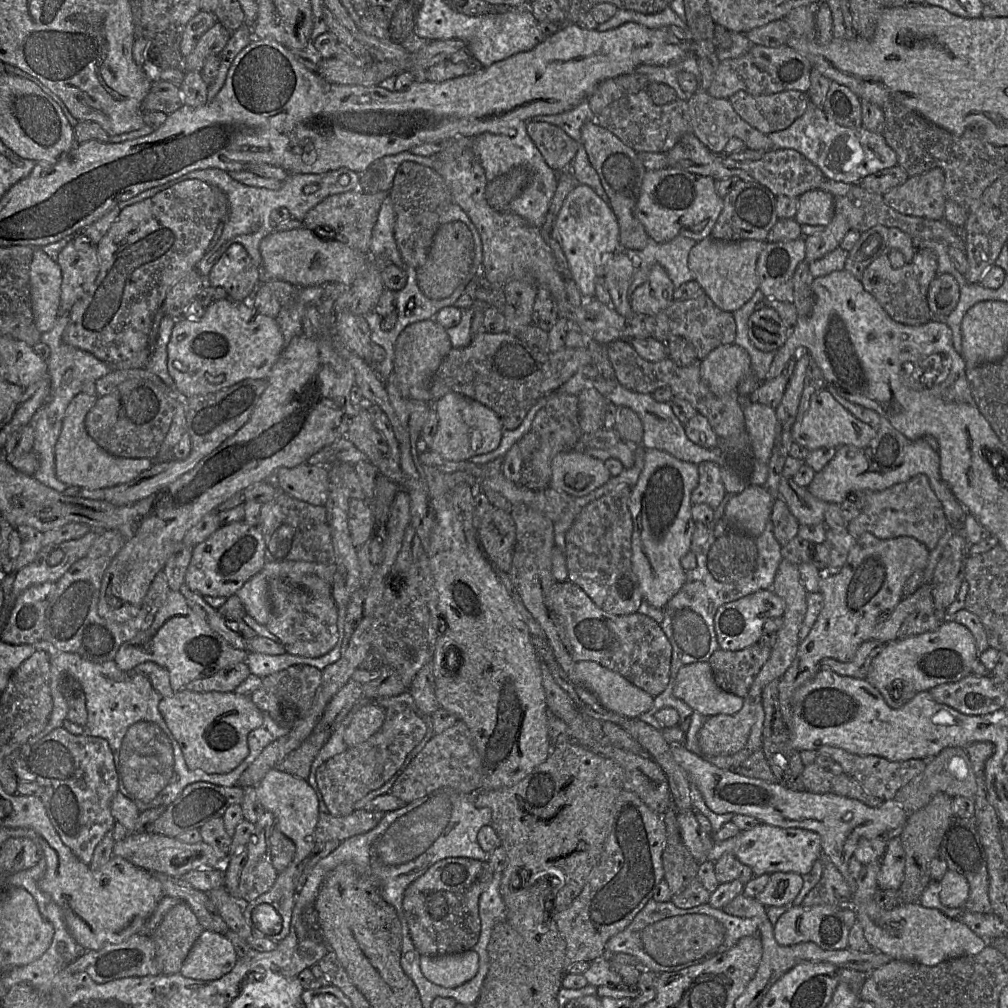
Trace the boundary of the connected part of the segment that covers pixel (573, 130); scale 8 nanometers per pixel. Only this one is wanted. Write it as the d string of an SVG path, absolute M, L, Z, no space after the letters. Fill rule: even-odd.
M583 100L574 108L555 115L539 115L531 119L532 122L547 122L564 130L571 138L581 142L581 127L584 123L595 120L588 101Z

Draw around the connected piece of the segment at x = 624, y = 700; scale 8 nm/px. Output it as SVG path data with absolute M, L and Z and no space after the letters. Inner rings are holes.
M594 661L576 662L574 670L579 683L611 712L638 718L653 706L653 696Z

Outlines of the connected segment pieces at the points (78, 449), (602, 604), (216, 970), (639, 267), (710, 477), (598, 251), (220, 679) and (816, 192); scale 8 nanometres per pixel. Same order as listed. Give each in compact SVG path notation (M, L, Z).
M79 393L68 405L63 427L55 447L56 477L68 486L87 489L105 489L126 483L149 469L154 460L149 458L127 458L115 456L100 447L88 434L85 418L98 399L98 395Z
M622 483L609 493L587 504L577 515L565 535L568 581L578 585L597 607L607 613L619 616L637 612L644 600L632 566L633 522L629 511L629 499L632 489L629 485Z
M204 930L179 971L190 979L213 981L229 973L238 956L226 935Z
M676 236L665 243L658 243L649 237L643 250L625 250L635 268L627 293L630 304L634 291L647 280L650 269L655 264L666 270L674 289L695 280L695 275L688 267L688 257L696 243L697 241L684 236Z
M710 461L698 465L698 484L691 493L691 503L707 504L716 509L723 501L726 493L721 479L721 463Z
M577 183L575 187L572 189L572 191L566 197L562 205L562 208L560 210L560 213L558 216L558 231L559 231L560 238L561 238L562 249L568 261L570 277L573 279L573 281L577 285L577 288L579 289L579 292L583 296L584 299L586 300L594 299L595 298L595 280L599 276L605 277L606 258L612 253L614 253L615 251L617 251L618 249L621 249L619 246L619 225L618 225L618 221L614 212L612 211L609 204L606 203L604 200L602 200L591 187L584 185L584 184Z
M234 663L209 677L189 682L185 689L198 693L234 692L250 674L246 663Z
M817 188L798 197L798 209L794 218L800 225L826 227L834 215L834 196L830 193Z

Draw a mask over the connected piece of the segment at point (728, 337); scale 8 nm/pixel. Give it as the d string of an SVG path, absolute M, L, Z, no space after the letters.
M706 293L687 300L674 300L659 313L645 316L644 323L650 335L659 341L667 343L676 336L689 340L698 360L703 360L720 345L733 344L737 332L733 314L718 308Z

